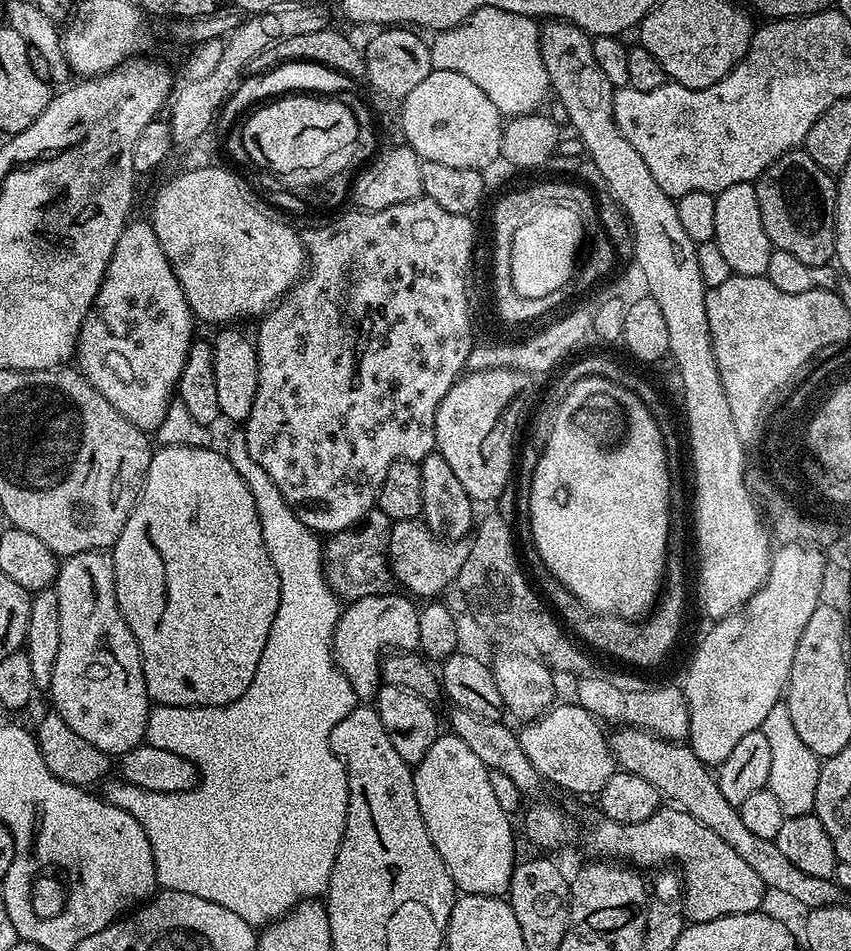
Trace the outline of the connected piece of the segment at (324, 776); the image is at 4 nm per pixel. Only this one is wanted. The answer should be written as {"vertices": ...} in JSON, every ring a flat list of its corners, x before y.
{"vertices":[[236,434,228,440,226,447,228,461,242,474,250,494,254,494,254,506,258,510,258,522,262,526,262,538,268,551,270,562,278,574,280,583,280,601,278,602,278,614,274,614,274,622,270,626,270,638,266,638,266,646,262,650,262,658,258,658,258,670,254,670,254,682,246,686,246,694,238,698,233,704,226,704,222,708,207,709,208,724,191,724,188,720,180,720,176,724,176,736,180,740,192,740,192,752,190,759,196,765,199,772,199,780,195,788,189,792,155,792,154,790,142,790,142,786,125,784,119,778,112,778,103,785,103,799,108,803,126,810,146,830,146,838,150,842,150,850,154,854,156,863,156,883,161,889,170,892,181,892,182,894,194,894,198,898,206,898,206,902,218,902,218,906,226,906,238,914,245,922,253,926,267,926,273,920,279,920,285,916,295,904,302,900,320,898,328,891,330,874,334,870,334,858,340,849,340,843,344,837,344,823,348,813,348,774,346,765,341,757,332,753,330,746,330,734,350,710,358,707,358,697,354,686,342,674,342,670,336,665,332,656,332,635,336,624,340,621,342,601,332,587,328,584,328,578,324,574,324,553,322,551,322,540,317,533,300,521,294,514,294,510,284,501,278,486,270,482,270,474,250,458,250,450,246,446,243,435]]}

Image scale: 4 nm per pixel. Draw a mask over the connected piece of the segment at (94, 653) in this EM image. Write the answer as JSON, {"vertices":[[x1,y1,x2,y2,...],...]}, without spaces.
{"vertices":[[101,550,67,557,59,565,54,587,58,594,62,642,58,642,58,659,54,662,51,707,64,719,66,726,74,730,74,734,86,738,90,746,98,746,98,750,102,750,108,757,119,758,145,739,150,697,144,681,138,642,134,634,130,634,130,626,126,626,118,610,111,555]]}

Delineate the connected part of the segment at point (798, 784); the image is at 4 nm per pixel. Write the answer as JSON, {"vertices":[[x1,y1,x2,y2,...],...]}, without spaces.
{"vertices":[[787,703,776,704,774,710,770,710,770,714,766,714,766,722,762,730,766,734,766,743,770,746,770,778,767,791,772,792,774,798,778,798,778,806,782,806,785,817,809,815,814,809,814,794,818,786,821,757,816,756,814,750,810,750,810,746,806,746,806,742,802,742,802,738,798,738,798,730,794,730,794,721,790,719]]}

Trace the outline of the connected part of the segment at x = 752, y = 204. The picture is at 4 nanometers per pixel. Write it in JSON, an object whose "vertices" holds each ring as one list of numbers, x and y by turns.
{"vertices":[[755,183,735,184,715,193,715,198,714,241,726,258,730,272,737,276,765,275,774,249,766,238,766,230,762,230,762,214,758,210]]}

